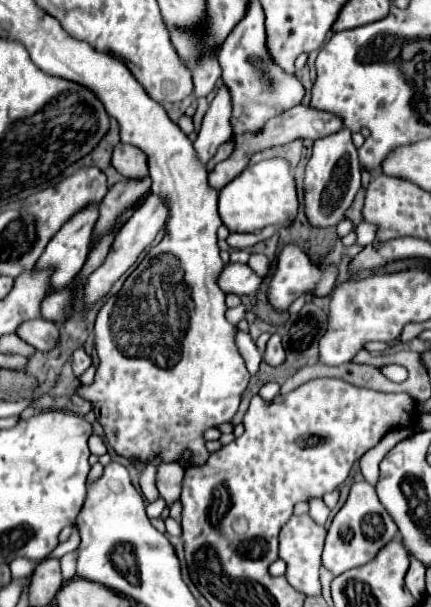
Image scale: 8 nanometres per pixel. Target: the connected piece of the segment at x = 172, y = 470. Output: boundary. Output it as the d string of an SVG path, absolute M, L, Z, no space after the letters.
M179 462L159 464L155 482L157 482L159 494L167 500L167 506L171 506L179 498L181 488L183 488L183 476L185 476L185 468L179 466Z

